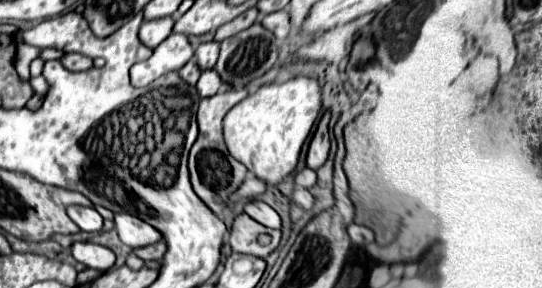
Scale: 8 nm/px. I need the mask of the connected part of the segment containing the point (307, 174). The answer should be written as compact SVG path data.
M304 168L302 172L298 172L294 176L294 184L302 186L302 188L312 188L316 184L316 172L310 170L310 168Z

